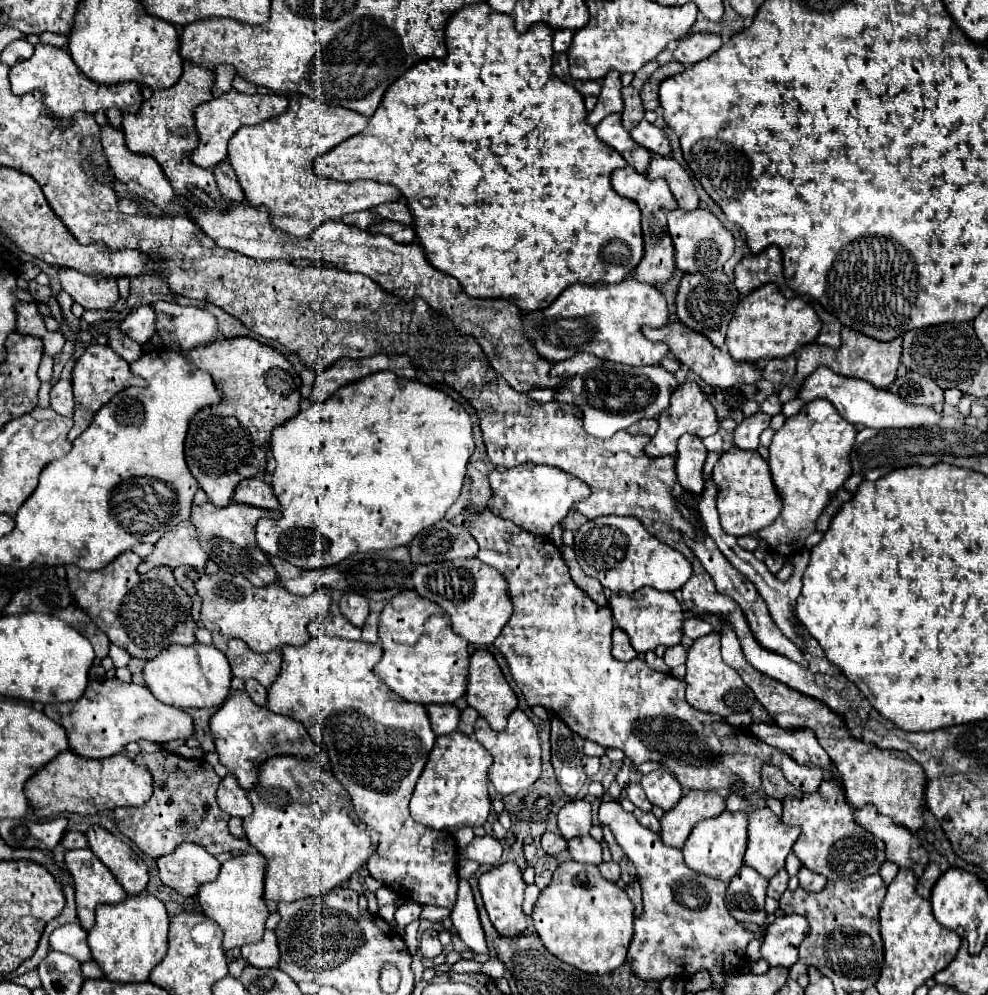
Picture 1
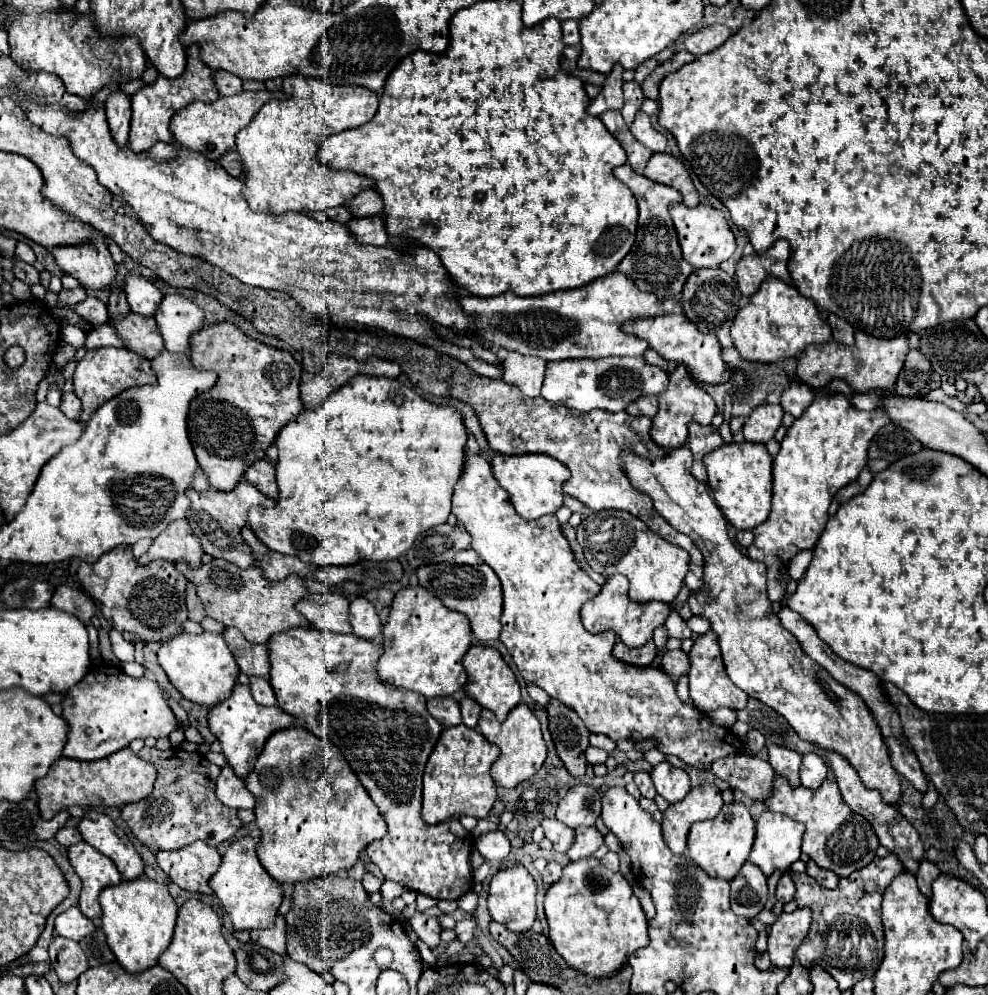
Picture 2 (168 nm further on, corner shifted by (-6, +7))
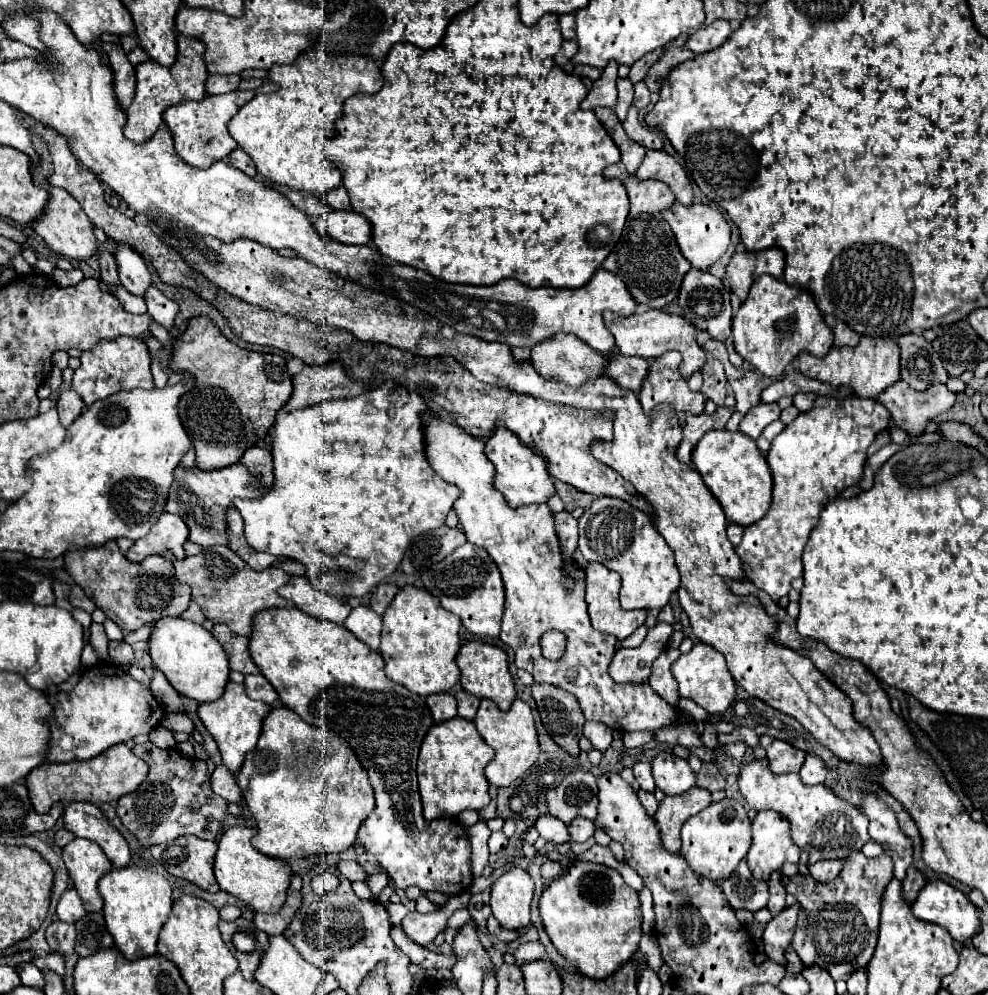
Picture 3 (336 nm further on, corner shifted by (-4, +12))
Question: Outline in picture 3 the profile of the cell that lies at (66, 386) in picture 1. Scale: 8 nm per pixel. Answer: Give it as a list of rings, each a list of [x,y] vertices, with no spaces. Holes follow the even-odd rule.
[[[68,388],[68,390],[60,392],[56,408],[58,408],[58,414],[60,414],[60,422],[64,426],[70,426],[80,416],[80,412],[84,408],[84,402],[72,388]]]

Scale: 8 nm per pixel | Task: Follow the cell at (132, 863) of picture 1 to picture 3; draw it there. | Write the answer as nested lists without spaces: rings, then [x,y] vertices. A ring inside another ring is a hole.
[[[72,802],[64,812],[64,826],[80,838],[96,842],[114,868],[130,864],[130,848],[124,836],[104,818],[102,810],[90,802]]]

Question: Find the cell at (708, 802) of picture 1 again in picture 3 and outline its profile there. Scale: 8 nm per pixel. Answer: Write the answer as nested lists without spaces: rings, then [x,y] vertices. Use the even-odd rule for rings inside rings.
[[[694,786],[678,796],[666,796],[660,802],[660,808],[654,818],[660,826],[662,844],[668,852],[680,850],[680,828],[686,818],[700,814],[708,804],[712,804],[712,794],[700,786]]]

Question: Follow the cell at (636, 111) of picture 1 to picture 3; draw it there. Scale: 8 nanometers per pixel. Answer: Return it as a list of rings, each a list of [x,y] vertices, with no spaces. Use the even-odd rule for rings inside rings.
[[[620,78],[618,80],[618,104],[616,104],[616,114],[620,118],[620,122],[624,122],[626,114],[628,114],[628,108],[632,106],[632,98],[634,98],[634,86],[628,78]]]

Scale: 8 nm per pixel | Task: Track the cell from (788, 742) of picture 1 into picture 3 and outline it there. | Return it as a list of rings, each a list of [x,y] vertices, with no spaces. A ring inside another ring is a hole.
[[[872,792],[864,794],[860,810],[870,820],[870,838],[884,846],[884,852],[888,852],[894,860],[894,876],[904,880],[912,862],[912,840],[898,826],[896,814]]]

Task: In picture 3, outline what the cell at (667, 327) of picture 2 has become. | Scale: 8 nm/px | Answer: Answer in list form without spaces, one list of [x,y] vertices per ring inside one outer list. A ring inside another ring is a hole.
[[[646,310],[642,314],[632,314],[628,318],[620,318],[612,312],[604,312],[606,328],[614,334],[616,346],[624,356],[642,356],[642,358],[658,358],[664,352],[678,350],[682,354],[680,374],[682,378],[690,378],[694,372],[700,372],[706,364],[704,348],[696,342],[696,328],[686,322],[678,314],[668,314],[664,310]]]

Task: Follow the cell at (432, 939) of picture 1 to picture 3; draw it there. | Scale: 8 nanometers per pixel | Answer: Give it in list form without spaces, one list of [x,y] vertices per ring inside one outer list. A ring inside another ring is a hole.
[[[469,891],[462,892],[461,895],[450,896],[448,904],[444,904],[438,912],[430,912],[430,914],[420,914],[420,912],[410,912],[404,920],[402,920],[402,928],[404,932],[416,940],[418,944],[426,946],[430,944],[438,932],[442,932],[446,928],[446,922],[454,914],[456,910],[467,908],[471,898]]]

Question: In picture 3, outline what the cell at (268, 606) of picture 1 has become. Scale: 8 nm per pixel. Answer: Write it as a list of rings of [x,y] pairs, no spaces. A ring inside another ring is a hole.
[[[210,546],[200,554],[190,556],[186,560],[176,560],[172,552],[164,552],[176,568],[176,578],[192,588],[192,600],[202,608],[208,620],[224,622],[238,636],[250,636],[254,628],[254,616],[262,610],[270,608],[292,608],[290,600],[284,600],[278,594],[278,588],[284,586],[292,576],[282,568],[268,568],[262,572],[250,570],[250,566],[228,546]]]

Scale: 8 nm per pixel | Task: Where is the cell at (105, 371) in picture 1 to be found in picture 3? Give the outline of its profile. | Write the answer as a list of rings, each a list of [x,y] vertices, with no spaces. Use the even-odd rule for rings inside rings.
[[[122,336],[120,340],[100,340],[92,350],[82,352],[80,366],[74,372],[72,388],[82,396],[86,408],[90,408],[96,400],[108,398],[110,394],[116,394],[120,390],[132,390],[132,388],[146,388],[152,390],[152,374],[150,374],[150,354],[148,346],[130,336]]]

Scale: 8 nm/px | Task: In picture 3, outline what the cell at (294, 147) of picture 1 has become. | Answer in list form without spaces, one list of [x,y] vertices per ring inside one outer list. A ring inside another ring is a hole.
[[[322,50],[302,54],[302,58],[296,58],[296,62],[292,64],[276,64],[270,68],[270,80],[276,82],[280,90],[254,96],[248,104],[244,104],[230,122],[230,136],[252,158],[258,174],[266,182],[324,198],[332,188],[338,188],[342,184],[342,174],[324,156],[322,138],[334,136],[334,122],[344,114],[344,104],[348,98],[380,92],[380,74],[382,72],[378,64],[368,62],[368,58],[332,58],[326,56]]]

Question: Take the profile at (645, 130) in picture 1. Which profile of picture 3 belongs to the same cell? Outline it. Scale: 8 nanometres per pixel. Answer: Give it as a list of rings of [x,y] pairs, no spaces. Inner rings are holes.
[[[632,106],[632,108],[628,110],[628,118],[626,118],[626,122],[624,122],[622,126],[624,126],[626,134],[628,134],[634,142],[638,142],[640,146],[652,148],[652,150],[662,150],[662,138],[658,136],[658,132],[646,128],[646,126],[640,122],[640,118],[638,118],[638,108],[636,108],[636,106]]]

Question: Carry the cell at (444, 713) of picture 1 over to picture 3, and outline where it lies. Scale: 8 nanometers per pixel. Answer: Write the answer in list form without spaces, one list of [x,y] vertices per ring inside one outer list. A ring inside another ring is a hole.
[[[448,692],[444,694],[432,694],[426,698],[426,704],[432,712],[434,722],[444,722],[456,716],[456,698]]]

